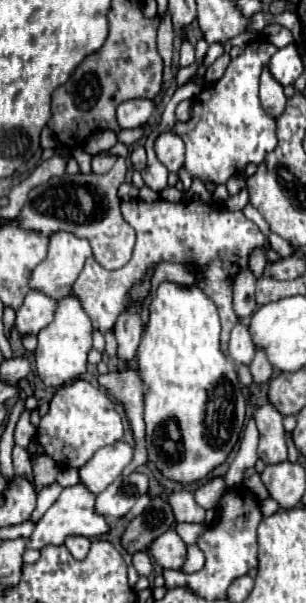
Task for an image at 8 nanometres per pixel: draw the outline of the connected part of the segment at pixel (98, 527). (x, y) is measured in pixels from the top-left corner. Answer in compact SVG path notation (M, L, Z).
M83 485L65 487L59 499L47 509L47 513L35 523L35 529L29 537L27 549L43 549L47 545L61 545L71 535L83 535L83 537L95 537L101 533L107 533L109 525L105 517L95 513L95 495L89 493Z

